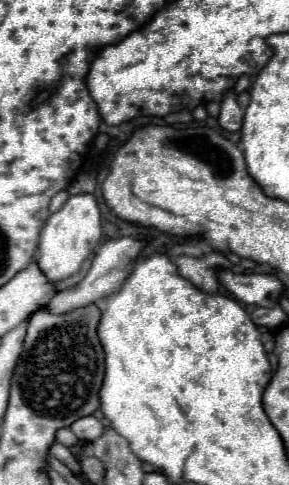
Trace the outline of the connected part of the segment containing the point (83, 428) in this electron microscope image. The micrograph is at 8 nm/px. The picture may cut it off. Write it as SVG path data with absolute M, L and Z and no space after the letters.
M84 416L84 418L78 418L76 422L72 422L70 430L76 434L76 438L80 442L92 442L100 436L100 432L104 432L104 426L94 416Z

